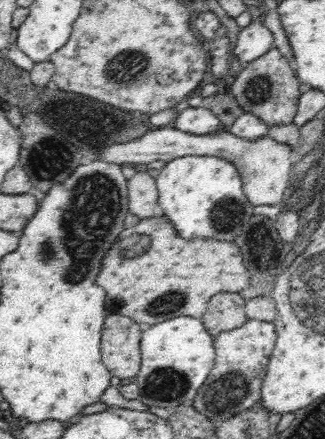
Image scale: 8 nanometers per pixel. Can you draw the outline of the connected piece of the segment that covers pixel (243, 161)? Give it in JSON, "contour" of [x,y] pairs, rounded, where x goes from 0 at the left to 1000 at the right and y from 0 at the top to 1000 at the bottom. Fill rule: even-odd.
{"contour":[[[517,287],[465,294],[449,308],[425,317],[382,326],[345,326],[332,335],[305,339],[298,362],[366,378],[375,374],[409,378],[412,374],[468,371],[468,367],[511,367],[517,371],[545,358],[582,353],[680,358],[714,369],[738,399],[745,428],[751,428],[748,437],[775,472],[800,472],[800,467],[858,472],[865,467],[877,431],[892,424],[898,376],[911,362],[908,346],[892,333],[862,328],[828,310],[763,321],[720,310],[702,292],[686,292],[680,298],[646,308],[609,310]]]}

